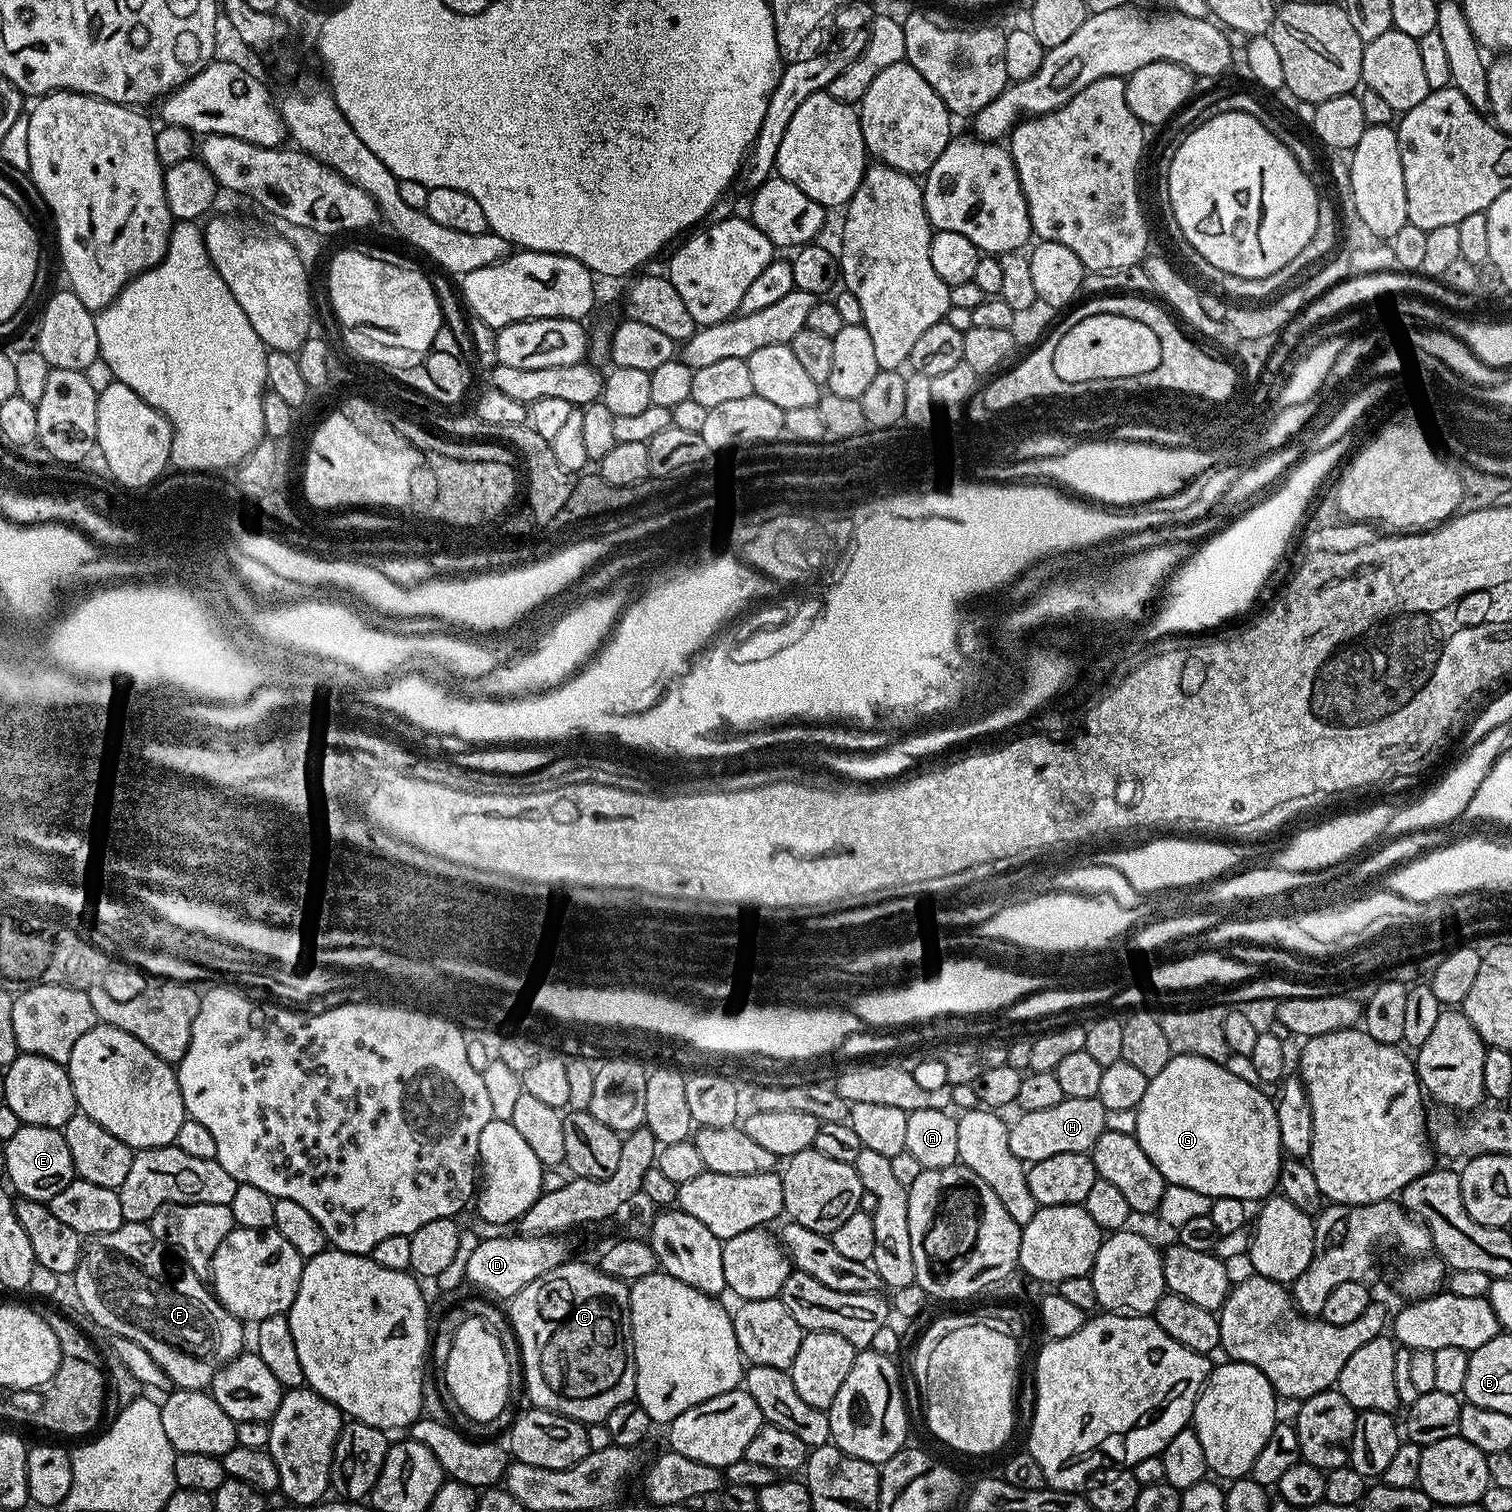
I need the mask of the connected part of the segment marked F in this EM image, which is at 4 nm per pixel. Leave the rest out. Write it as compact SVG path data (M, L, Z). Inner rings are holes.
M126 1222L110 1234L98 1234L87 1237L80 1253L80 1264L74 1273L76 1296L88 1316L100 1328L105 1328L112 1336L124 1333L124 1324L132 1330L138 1330L150 1336L156 1344L162 1344L174 1352L174 1358L168 1360L166 1374L176 1388L195 1388L204 1390L211 1385L218 1370L231 1362L234 1357L245 1351L245 1325L234 1314L230 1314L220 1305L211 1287L189 1264L185 1264L179 1255L168 1256L169 1249L165 1241L159 1240L144 1222ZM140 1272L146 1272L146 1278L140 1280Z

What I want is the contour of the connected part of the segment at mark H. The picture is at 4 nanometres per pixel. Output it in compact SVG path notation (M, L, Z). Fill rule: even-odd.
M1065 1098L1058 1102L1058 1106L1020 1112L1017 1117L1008 1129L1010 1150L1014 1150L1016 1157L1025 1162L1050 1158L1053 1154L1091 1153L1094 1142L1098 1142L1108 1122L1108 1113L1099 1098Z

